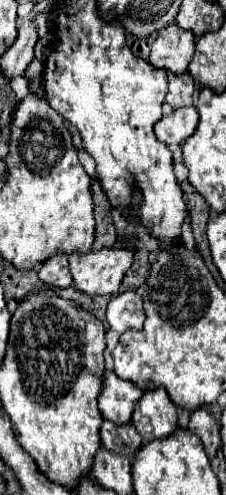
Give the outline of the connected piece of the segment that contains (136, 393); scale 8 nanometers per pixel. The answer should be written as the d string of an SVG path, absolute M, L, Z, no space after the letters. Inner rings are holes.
M106 372L104 390L98 398L100 412L106 420L112 420L114 424L128 424L132 420L132 412L140 396L140 388L134 388L134 384L120 380L112 372Z

